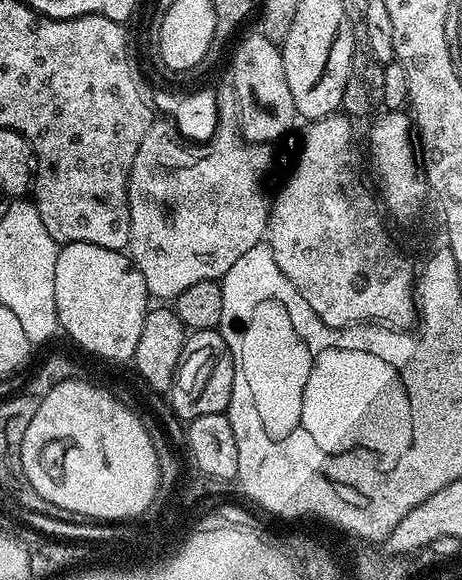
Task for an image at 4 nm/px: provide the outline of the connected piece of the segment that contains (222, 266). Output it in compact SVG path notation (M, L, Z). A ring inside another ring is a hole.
M225 82L225 85L219 88L217 102L217 129L213 136L204 142L194 142L182 137L172 119L154 119L152 126L147 130L147 134L139 146L139 154L135 154L135 162L129 171L129 246L127 252L134 266L139 270L139 274L143 274L143 282L147 286L150 297L157 299L158 296L161 299L158 301L161 302L172 301L179 294L183 294L183 290L187 290L187 286L195 286L195 282L203 282L204 280L220 281L227 274L227 270L231 270L231 266L235 266L235 262L239 262L239 258L243 258L243 254L247 254L247 250L251 250L251 246L262 243L266 239L269 230L271 204L267 196L265 200L265 192L261 189L263 180L257 177L258 149L248 143L241 134L241 111L237 105L237 92L233 89L232 83Z

